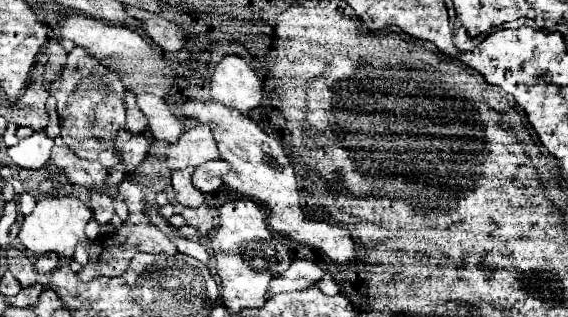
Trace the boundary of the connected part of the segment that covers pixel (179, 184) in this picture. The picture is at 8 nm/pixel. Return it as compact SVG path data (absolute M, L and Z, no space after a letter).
M193 167L187 169L179 169L171 175L173 181L173 191L175 191L175 199L183 205L183 207L199 207L205 201L205 195L193 187L191 183L191 173Z

